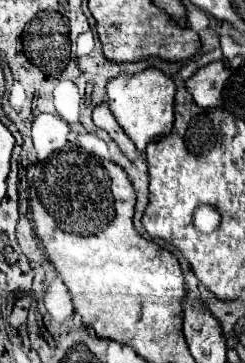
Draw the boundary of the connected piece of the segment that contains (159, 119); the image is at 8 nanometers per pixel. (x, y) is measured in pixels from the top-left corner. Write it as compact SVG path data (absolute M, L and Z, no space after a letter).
M147 68L135 76L117 76L107 82L107 104L119 126L135 142L137 152L143 152L149 142L171 134L173 128L173 98L175 82L159 72L157 68Z

